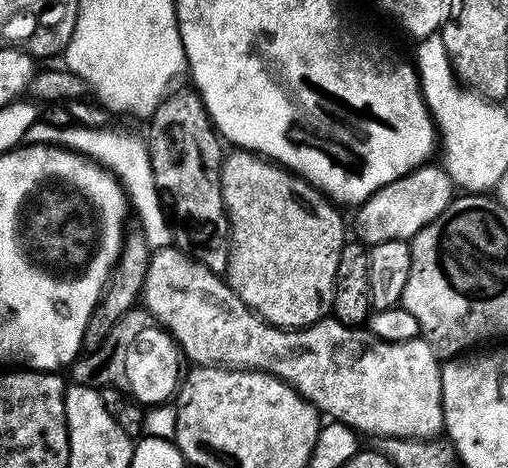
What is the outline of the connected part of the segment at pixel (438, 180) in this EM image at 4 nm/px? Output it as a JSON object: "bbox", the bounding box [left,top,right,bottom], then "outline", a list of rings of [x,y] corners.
{"bbox":[356,167,458,247],"outline":[[[443,167],[432,168],[415,169],[410,175],[390,183],[390,187],[378,191],[367,203],[359,206],[356,233],[368,247],[386,244],[388,241],[411,242],[426,226],[434,223],[434,219],[452,208],[458,189]]]}

